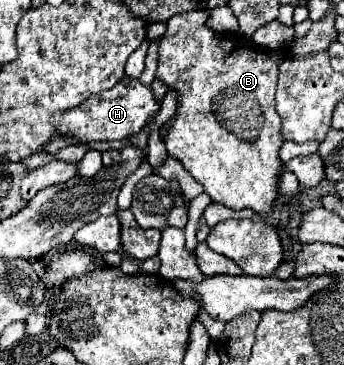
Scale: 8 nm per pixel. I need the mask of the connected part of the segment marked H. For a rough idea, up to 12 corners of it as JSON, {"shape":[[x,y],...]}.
{"shape":[[124,76],[52,122],[62,136],[122,140],[160,106]]}

